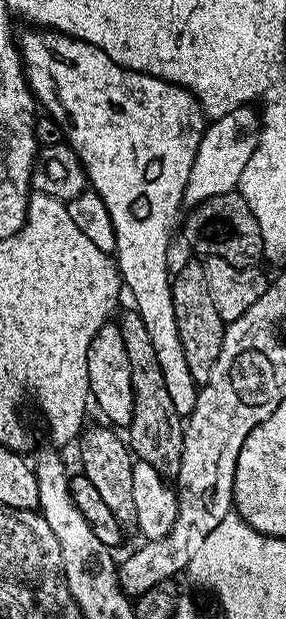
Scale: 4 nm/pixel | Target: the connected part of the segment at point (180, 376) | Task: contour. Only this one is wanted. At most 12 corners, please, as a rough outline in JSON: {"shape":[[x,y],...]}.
{"shape":[[51,29],[25,80],[107,207],[175,411],[169,240],[205,133],[181,85]]}

